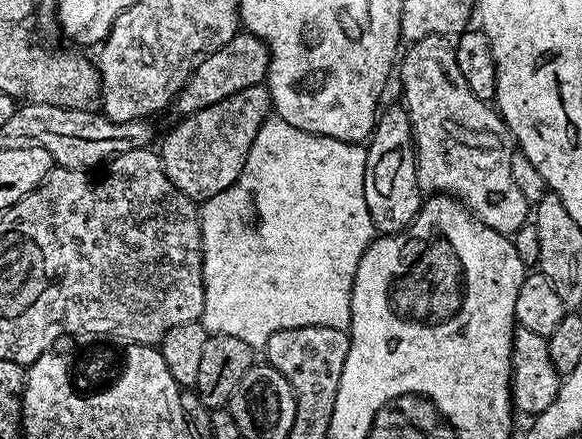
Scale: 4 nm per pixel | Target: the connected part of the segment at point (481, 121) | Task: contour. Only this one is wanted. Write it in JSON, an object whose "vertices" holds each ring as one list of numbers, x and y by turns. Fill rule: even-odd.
{"vertices":[[434,36,432,38,424,38,418,42,412,43,408,47,409,50,404,51,403,57,399,62,399,78,401,74,401,90,405,93,403,105,410,116,410,126,413,129,413,142,417,145,417,185,421,187,426,195,432,196,435,194,447,194,462,202,470,212,483,224,487,224,491,228,495,228,501,234,513,236,518,229,525,223,528,223,531,218,531,203,524,198,523,193,515,184,514,177,511,176,511,156,515,151,515,139,513,133,505,126,504,120,496,109,488,101,480,99,471,92,467,81,463,78,462,72,459,72,454,43,445,36]]}

